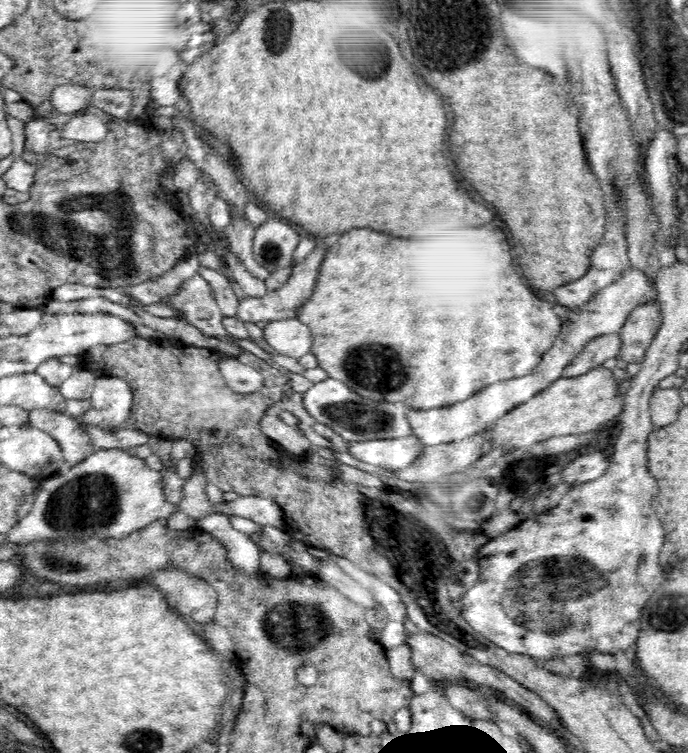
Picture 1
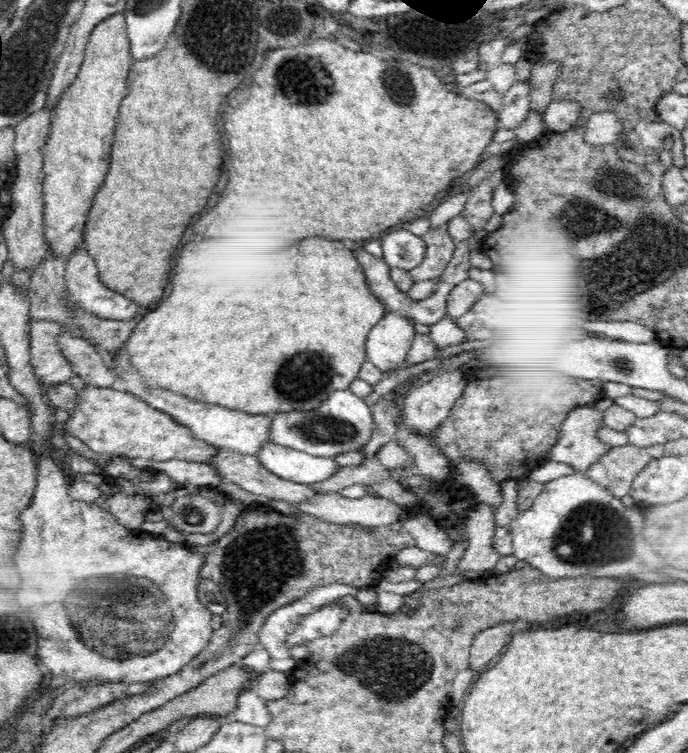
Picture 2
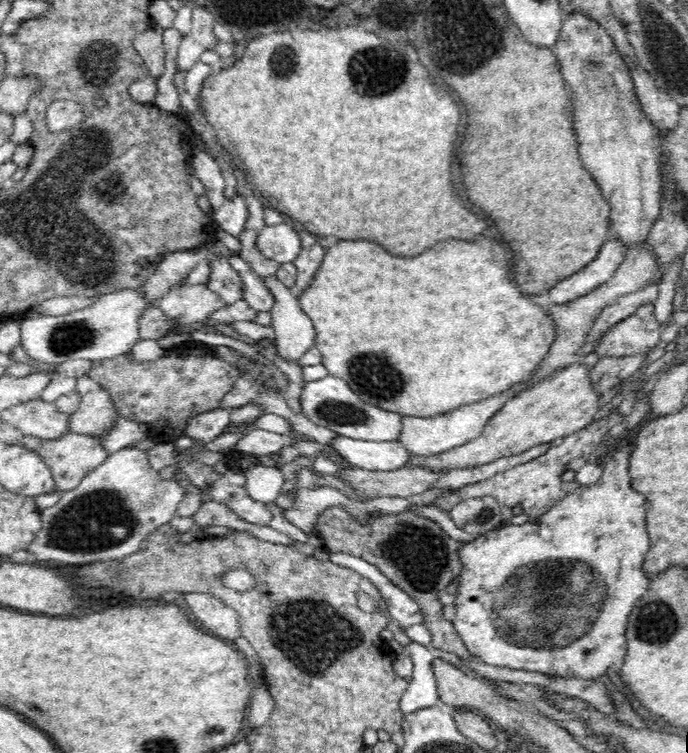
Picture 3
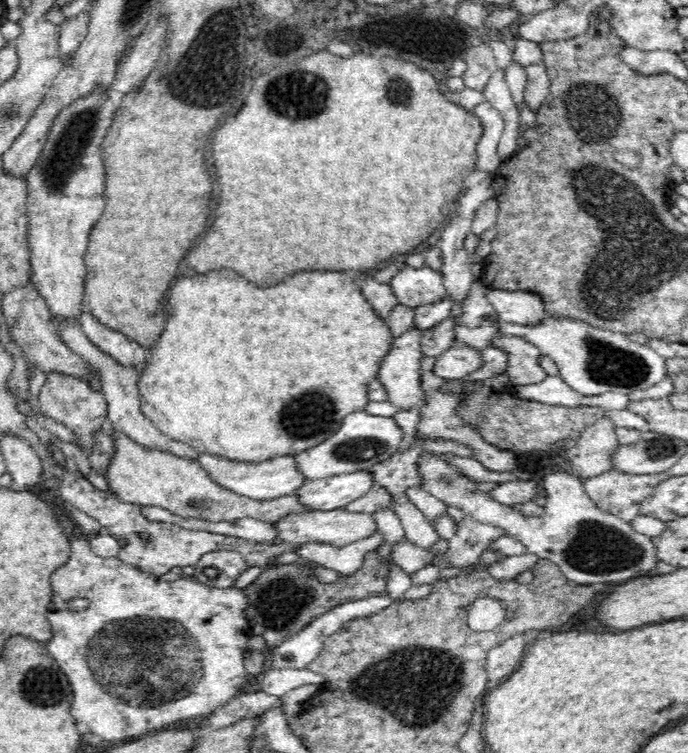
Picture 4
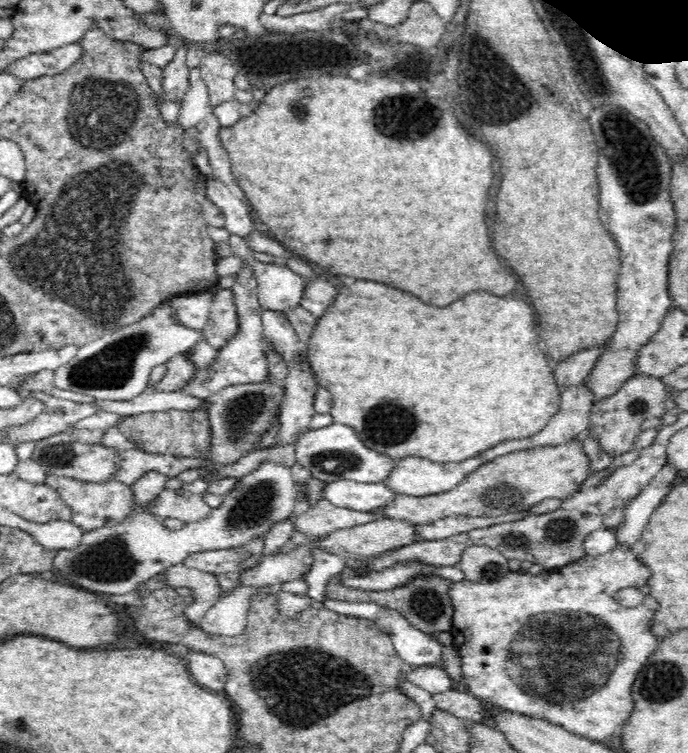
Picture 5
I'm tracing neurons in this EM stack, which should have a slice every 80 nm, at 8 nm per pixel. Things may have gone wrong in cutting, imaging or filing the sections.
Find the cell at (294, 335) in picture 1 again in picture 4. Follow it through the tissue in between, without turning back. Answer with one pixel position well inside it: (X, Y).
(398, 373)

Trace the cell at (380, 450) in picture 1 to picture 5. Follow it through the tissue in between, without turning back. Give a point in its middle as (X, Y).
(360, 496)

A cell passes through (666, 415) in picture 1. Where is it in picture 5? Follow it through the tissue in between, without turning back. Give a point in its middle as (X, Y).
(684, 450)

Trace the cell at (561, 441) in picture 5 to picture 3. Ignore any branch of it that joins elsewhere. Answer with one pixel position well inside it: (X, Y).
(641, 267)

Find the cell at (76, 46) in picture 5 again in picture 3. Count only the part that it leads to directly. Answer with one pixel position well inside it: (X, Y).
(22, 11)

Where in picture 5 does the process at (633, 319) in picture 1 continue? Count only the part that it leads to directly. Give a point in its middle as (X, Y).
(617, 422)

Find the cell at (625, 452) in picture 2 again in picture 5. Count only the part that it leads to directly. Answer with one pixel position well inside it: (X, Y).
(94, 505)

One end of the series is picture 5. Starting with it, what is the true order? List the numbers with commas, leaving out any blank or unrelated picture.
5, 4, 3, 2, 1

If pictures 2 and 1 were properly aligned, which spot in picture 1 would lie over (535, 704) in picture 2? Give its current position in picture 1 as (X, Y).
(127, 670)

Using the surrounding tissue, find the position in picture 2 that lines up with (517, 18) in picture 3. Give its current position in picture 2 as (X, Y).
(169, 23)

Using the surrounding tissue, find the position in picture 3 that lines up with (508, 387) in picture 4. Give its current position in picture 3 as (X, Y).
(187, 349)

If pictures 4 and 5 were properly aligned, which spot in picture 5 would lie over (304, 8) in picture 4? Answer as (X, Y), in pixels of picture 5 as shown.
(393, 28)

